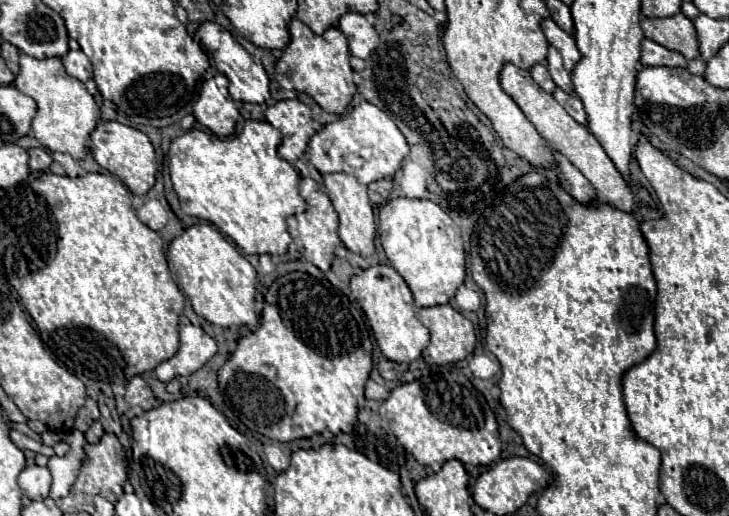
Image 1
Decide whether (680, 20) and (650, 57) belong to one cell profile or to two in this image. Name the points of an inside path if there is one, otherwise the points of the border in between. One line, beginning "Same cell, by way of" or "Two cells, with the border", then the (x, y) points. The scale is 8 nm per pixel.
Two cells, with the border (645, 37), (658, 42), (658, 44), (668, 48), (668, 50), (680, 52), (689, 61)

